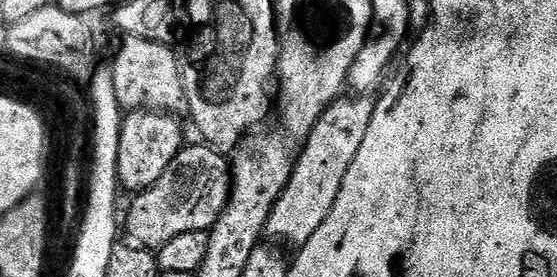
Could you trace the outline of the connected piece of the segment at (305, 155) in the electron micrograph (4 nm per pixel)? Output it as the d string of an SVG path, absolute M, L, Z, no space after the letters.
M347 97L337 99L325 109L322 117L318 117L307 143L297 158L296 166L292 168L292 176L286 189L278 197L268 217L267 234L281 239L281 241L276 240L281 244L302 245L310 241L310 237L318 233L318 225L322 225L322 221L330 217L334 201L338 201L342 181L346 181L346 173L350 165L354 165L358 149L362 149L362 140L370 129L370 117L376 108L371 98L352 98L356 99L347 99Z

